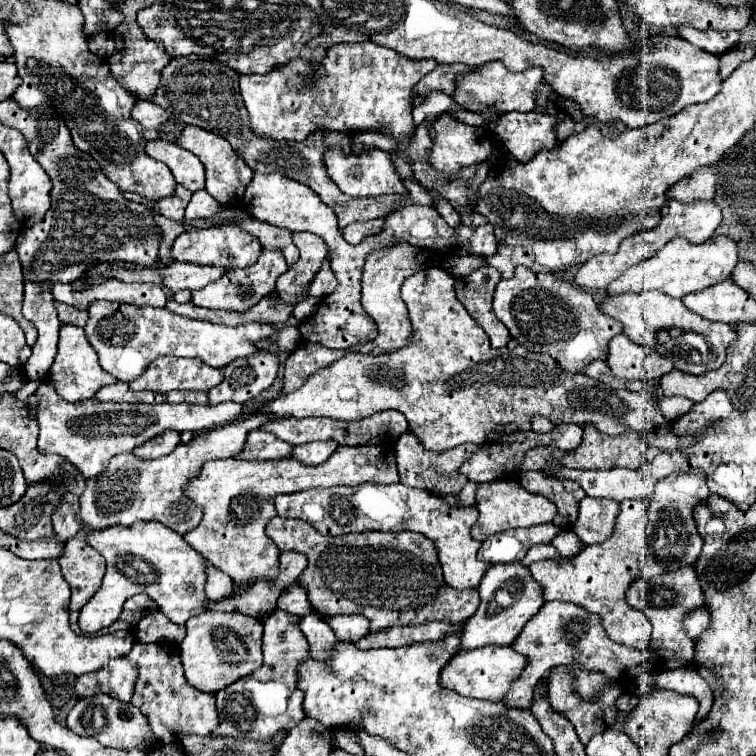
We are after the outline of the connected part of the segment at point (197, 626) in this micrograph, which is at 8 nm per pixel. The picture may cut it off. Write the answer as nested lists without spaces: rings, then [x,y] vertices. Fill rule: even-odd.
[[[205,610],[203,614],[189,618],[185,626],[187,626],[187,636],[179,644],[179,652],[187,684],[191,684],[193,688],[203,692],[217,692],[261,668],[263,622],[259,618],[245,616],[239,612]]]

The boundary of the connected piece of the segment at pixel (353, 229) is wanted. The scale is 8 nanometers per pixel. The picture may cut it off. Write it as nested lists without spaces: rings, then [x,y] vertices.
[[[381,218],[377,220],[367,220],[367,222],[353,222],[345,228],[345,240],[349,244],[359,244],[365,236],[373,234],[373,232],[379,232],[381,230]]]

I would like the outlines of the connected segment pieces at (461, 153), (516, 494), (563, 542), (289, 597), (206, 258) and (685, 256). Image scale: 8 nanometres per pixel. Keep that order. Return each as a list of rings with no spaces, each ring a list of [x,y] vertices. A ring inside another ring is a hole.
[[[447,114],[433,122],[433,150],[431,164],[447,176],[455,176],[461,166],[471,166],[487,160],[497,148],[493,135],[485,136],[483,130],[467,126]]]
[[[495,480],[495,482],[485,482],[483,486],[479,486],[477,488],[477,510],[479,510],[479,520],[471,528],[471,536],[473,540],[479,540],[479,542],[507,528],[529,528],[535,524],[551,522],[553,516],[557,514],[557,508],[551,500],[525,492],[525,488],[521,488],[517,480]]]
[[[563,530],[553,538],[553,546],[561,556],[573,556],[573,552],[579,552],[583,548],[581,540],[577,540],[577,534],[571,530]]]
[[[291,584],[289,592],[285,592],[285,596],[279,598],[277,608],[285,608],[287,612],[293,612],[297,616],[305,616],[309,612],[313,612],[309,608],[309,600],[305,596],[305,590],[299,584]]]
[[[191,228],[187,232],[183,232],[181,236],[177,236],[177,240],[173,242],[171,254],[175,260],[179,262],[195,262],[195,264],[203,264],[203,266],[221,266],[225,270],[231,268],[245,268],[257,262],[259,254],[261,254],[261,244],[257,238],[249,236],[247,232],[243,232],[241,228]]]
[[[713,236],[703,244],[689,244],[685,238],[673,238],[669,244],[665,244],[665,248],[661,248],[649,260],[627,268],[617,280],[609,284],[605,294],[615,296],[615,294],[629,294],[629,292],[657,290],[657,292],[665,292],[671,298],[683,298],[689,292],[697,292],[701,288],[719,284],[725,278],[729,278],[737,262],[739,258],[737,258],[735,240],[727,236]]]

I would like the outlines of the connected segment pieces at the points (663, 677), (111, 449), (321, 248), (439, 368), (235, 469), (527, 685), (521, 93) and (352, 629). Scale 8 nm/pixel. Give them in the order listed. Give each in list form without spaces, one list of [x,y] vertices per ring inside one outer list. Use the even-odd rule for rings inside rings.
[[[683,666],[683,668],[677,668],[677,670],[663,670],[663,672],[655,674],[655,680],[649,674],[641,676],[637,694],[641,696],[641,694],[651,692],[654,689],[667,689],[695,696],[699,700],[701,710],[697,712],[693,726],[701,724],[701,720],[707,718],[709,708],[713,704],[713,692],[711,692],[707,680],[697,672],[695,666]]]
[[[45,380],[37,391],[37,422],[39,422],[39,452],[41,454],[59,454],[67,458],[83,478],[99,476],[109,460],[123,452],[133,452],[133,448],[145,444],[147,440],[163,434],[165,430],[189,430],[205,432],[229,424],[245,414],[245,406],[237,402],[223,402],[217,406],[199,406],[199,404],[113,404],[113,402],[67,402],[63,400],[55,384]]]
[[[295,232],[293,242],[299,248],[301,258],[277,280],[277,292],[279,296],[285,296],[285,300],[297,292],[305,292],[305,284],[309,284],[309,278],[315,276],[327,256],[327,244],[321,236],[311,232]]]
[[[419,270],[403,282],[401,296],[413,326],[407,346],[383,354],[349,352],[309,376],[299,390],[281,392],[267,404],[251,408],[249,414],[359,420],[393,408],[407,416],[419,442],[437,452],[465,442],[487,444],[491,436],[529,430],[529,416],[533,414],[549,416],[555,424],[575,422],[583,426],[593,422],[605,434],[639,430],[645,434],[647,444],[657,448],[681,448],[693,442],[693,438],[677,438],[671,432],[671,422],[657,410],[655,396],[613,390],[585,374],[571,376],[551,356],[529,352],[523,346],[491,348],[485,330],[455,298],[453,278],[445,270]]]
[[[383,444],[339,446],[331,460],[315,468],[309,468],[293,458],[273,462],[245,462],[233,458],[205,462],[199,474],[185,486],[185,496],[203,510],[203,518],[199,526],[185,532],[183,538],[191,548],[211,560],[213,566],[229,574],[237,586],[255,584],[259,580],[275,582],[279,574],[279,548],[265,536],[265,524],[277,514],[273,498],[277,494],[291,494],[309,488],[359,486],[363,482],[399,482],[393,448]]]
[[[545,602],[541,610],[525,624],[523,632],[517,636],[511,648],[529,656],[529,668],[525,668],[525,672],[513,682],[513,692],[509,692],[509,706],[513,708],[531,708],[529,696],[533,696],[537,680],[547,676],[551,668],[561,664],[581,664],[581,668],[605,672],[615,680],[621,680],[623,674],[639,676],[647,672],[643,652],[613,642],[607,636],[599,614],[587,614],[571,602]]]
[[[493,62],[483,64],[479,72],[471,72],[457,78],[457,90],[455,90],[455,102],[471,112],[531,112],[537,106],[537,88],[543,82],[543,70],[541,68],[529,68],[525,72],[509,72],[505,64]]]
[[[333,616],[327,624],[343,642],[357,642],[369,634],[369,620],[365,620],[365,616]]]

